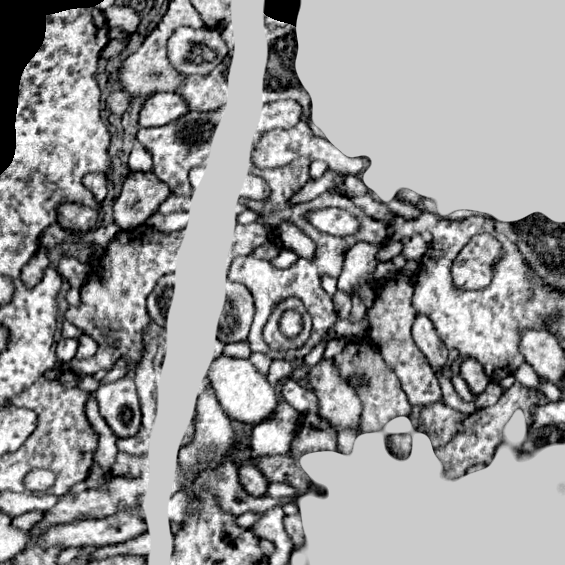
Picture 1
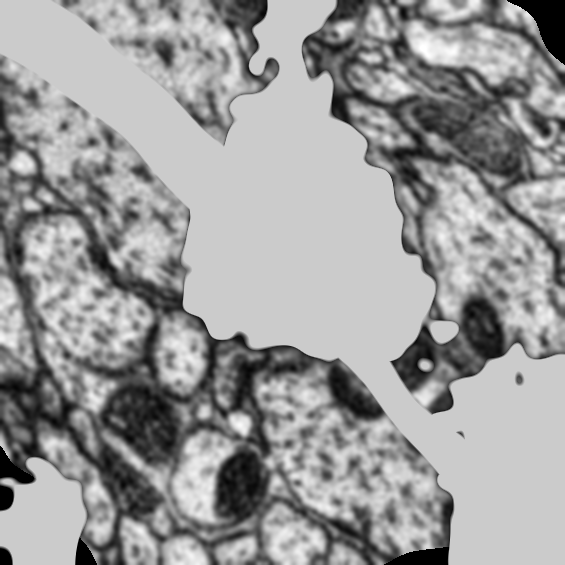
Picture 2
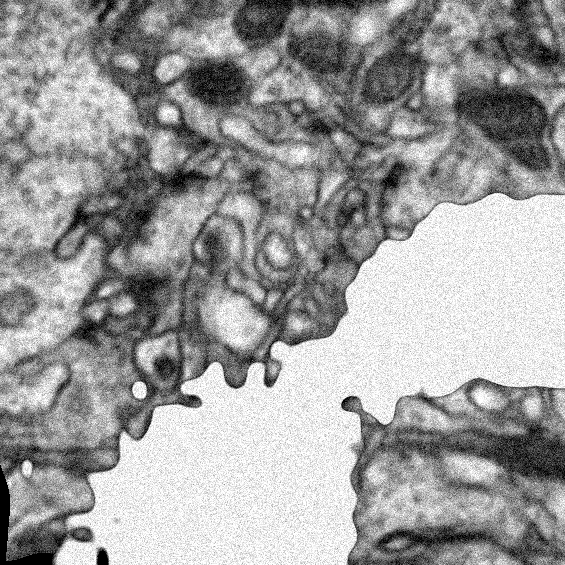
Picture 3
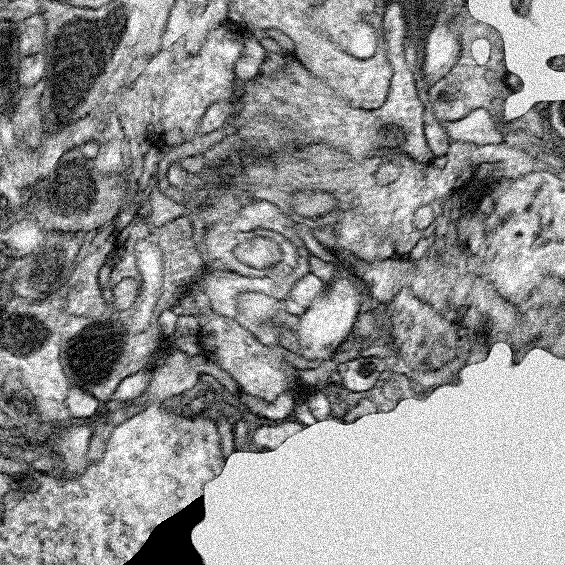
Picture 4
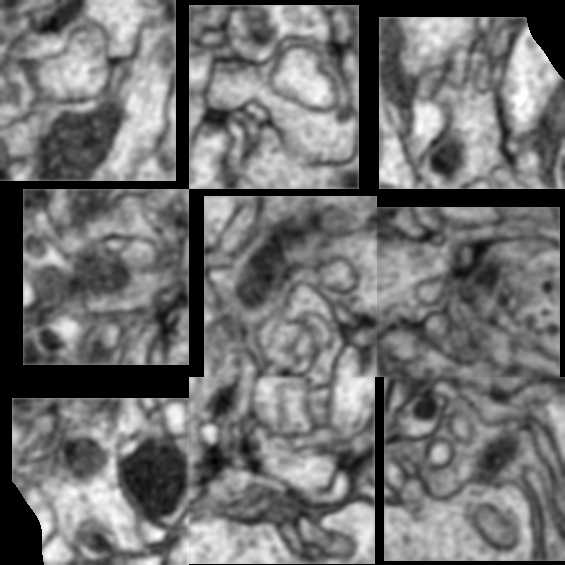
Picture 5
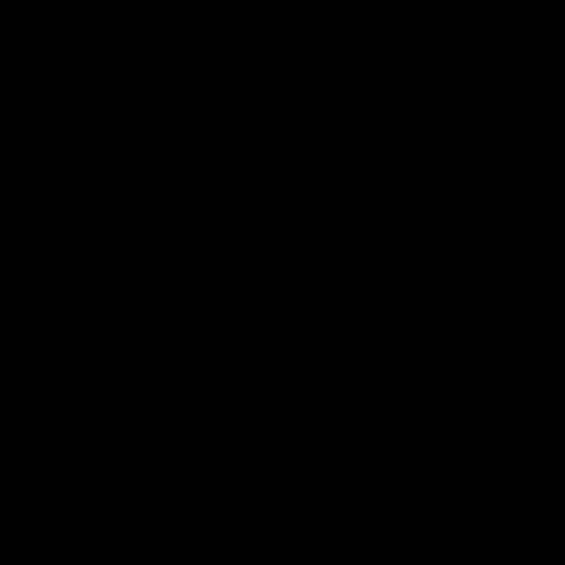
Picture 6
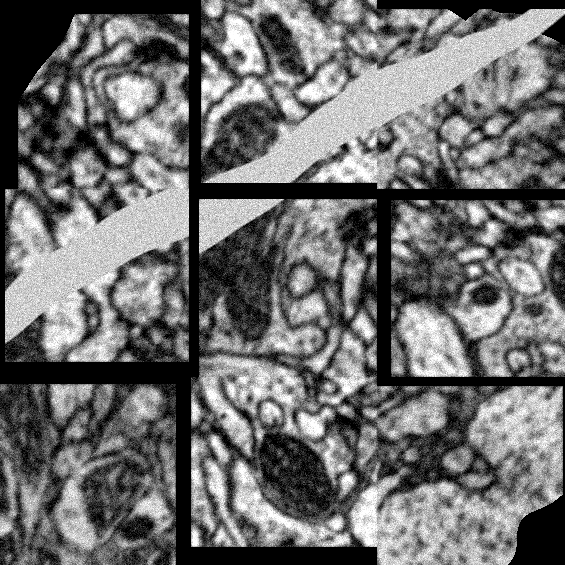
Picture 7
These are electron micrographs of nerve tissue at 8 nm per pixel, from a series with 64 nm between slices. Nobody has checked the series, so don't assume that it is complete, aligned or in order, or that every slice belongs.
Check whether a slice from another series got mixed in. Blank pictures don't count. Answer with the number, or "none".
2

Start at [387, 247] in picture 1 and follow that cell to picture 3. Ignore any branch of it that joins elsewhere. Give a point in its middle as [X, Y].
[334, 208]

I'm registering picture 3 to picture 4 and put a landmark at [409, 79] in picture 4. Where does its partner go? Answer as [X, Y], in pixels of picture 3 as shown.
[437, 427]

